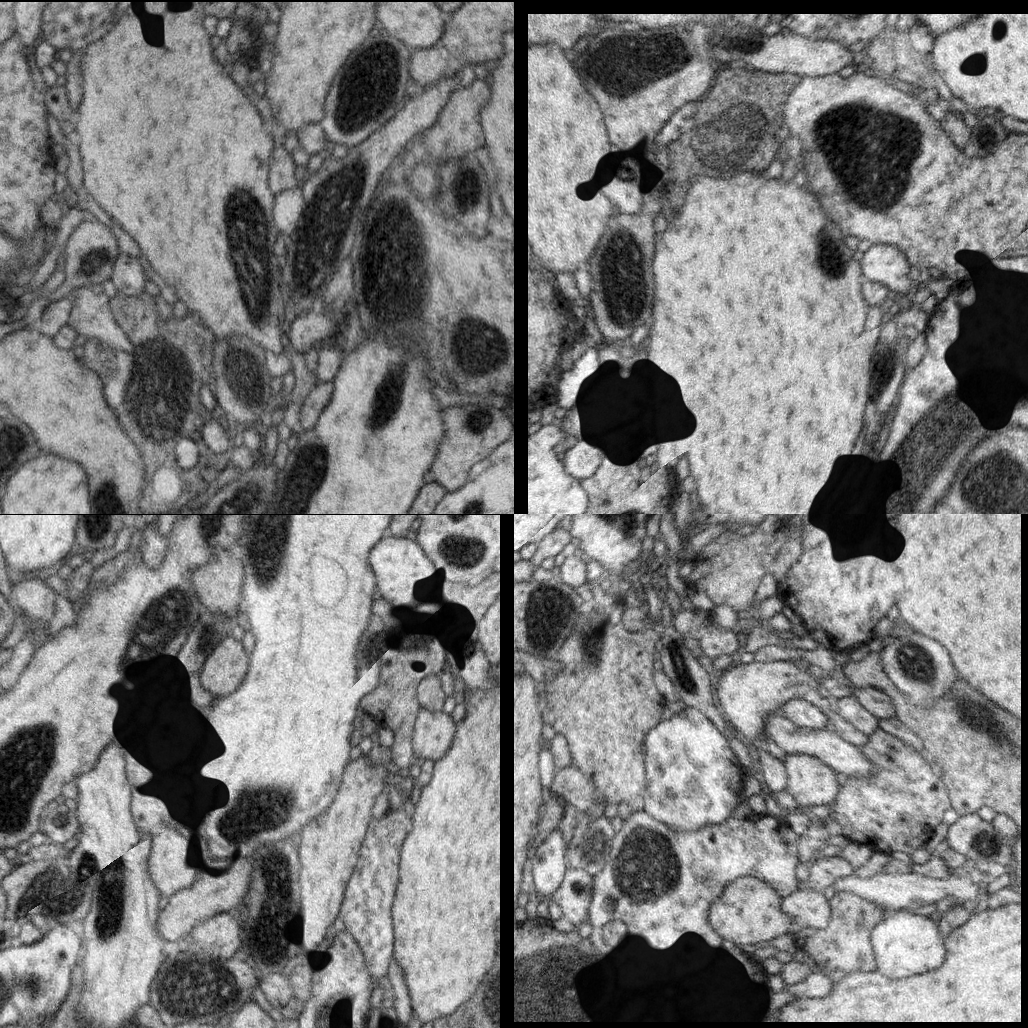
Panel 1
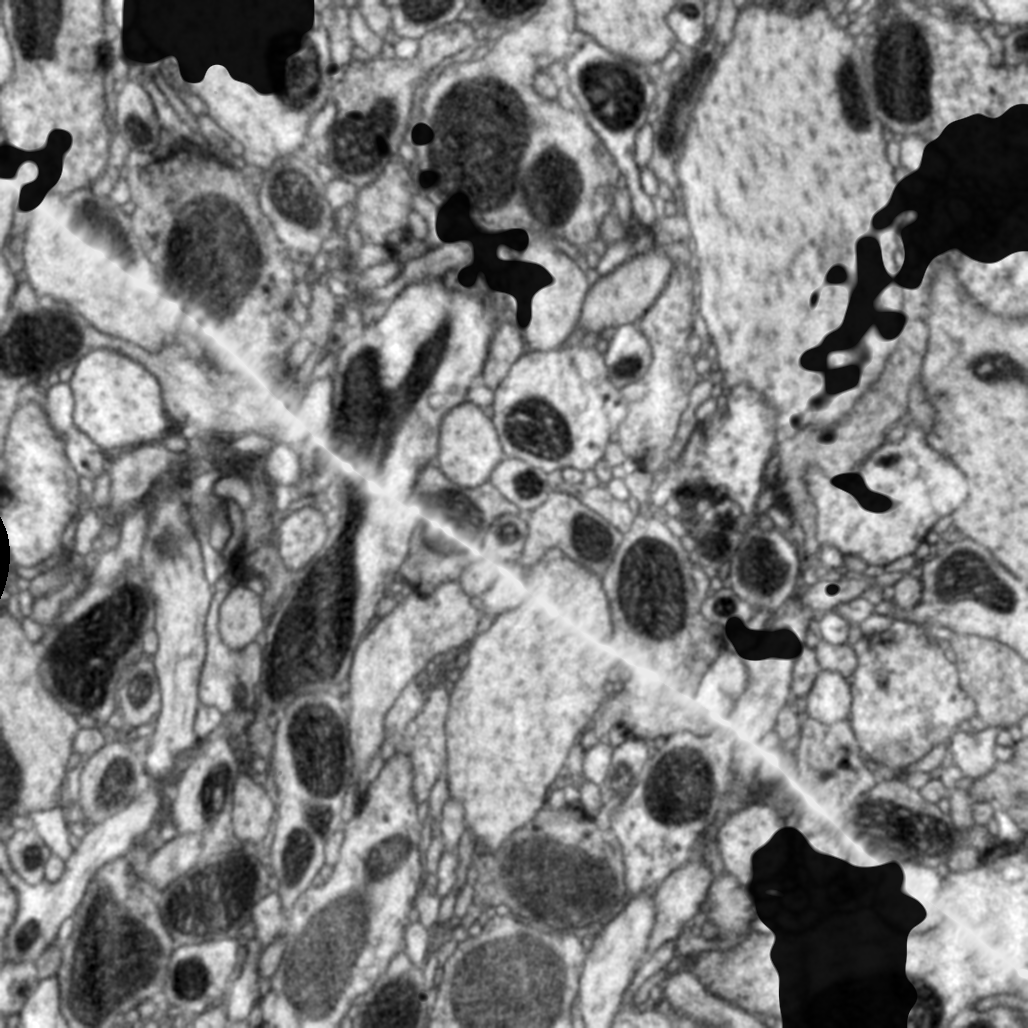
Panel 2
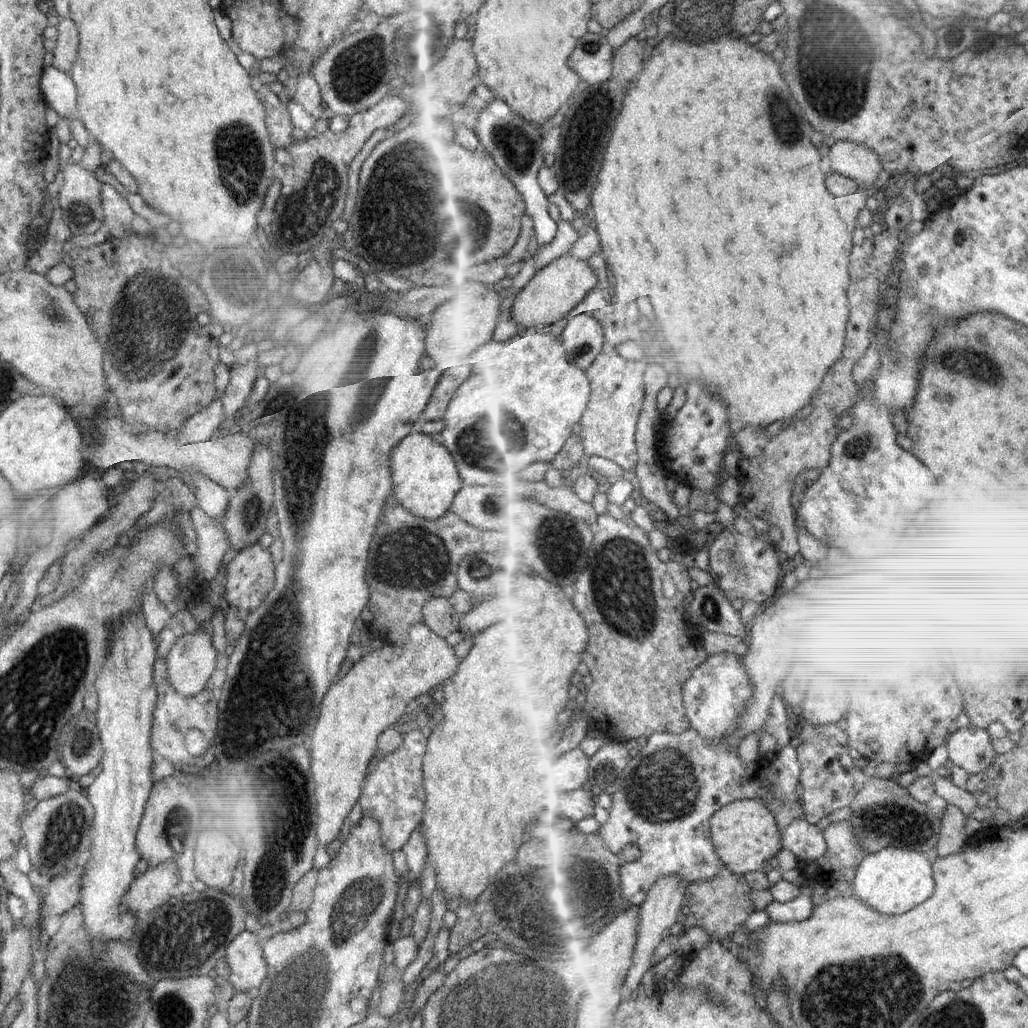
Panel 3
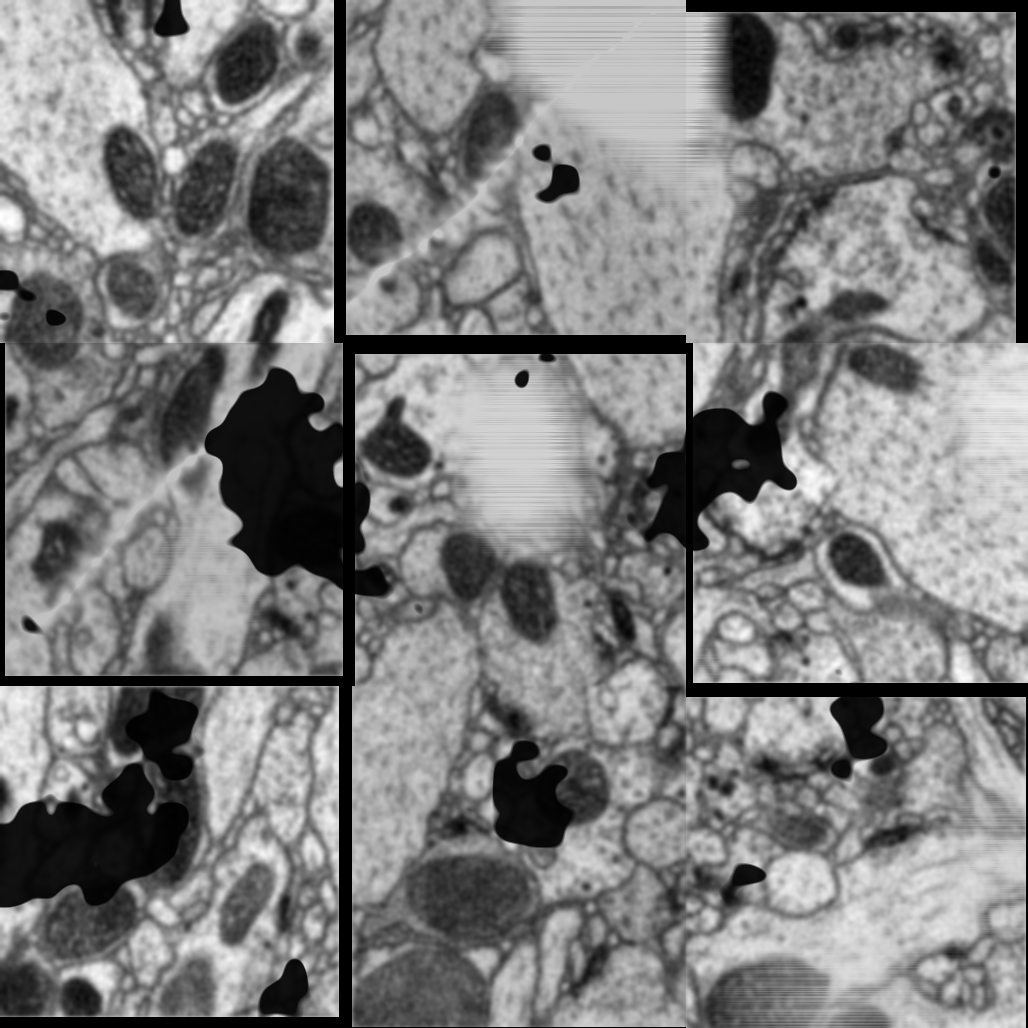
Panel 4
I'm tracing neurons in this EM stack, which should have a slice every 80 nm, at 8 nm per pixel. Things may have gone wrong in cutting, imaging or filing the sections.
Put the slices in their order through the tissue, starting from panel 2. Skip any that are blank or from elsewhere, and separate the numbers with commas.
2, 3, 4, 1

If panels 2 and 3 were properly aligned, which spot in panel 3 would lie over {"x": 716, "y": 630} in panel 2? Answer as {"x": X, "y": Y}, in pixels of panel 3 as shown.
{"x": 699, "y": 637}

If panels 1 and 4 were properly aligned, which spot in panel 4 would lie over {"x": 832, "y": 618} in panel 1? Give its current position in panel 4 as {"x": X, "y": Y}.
{"x": 766, "y": 522}

